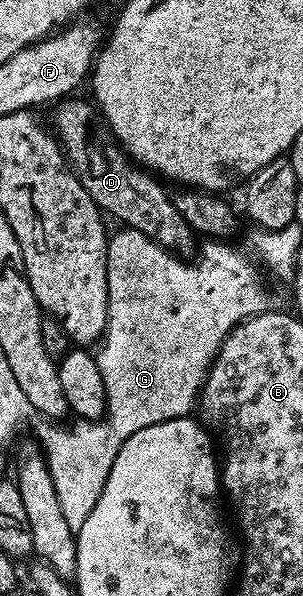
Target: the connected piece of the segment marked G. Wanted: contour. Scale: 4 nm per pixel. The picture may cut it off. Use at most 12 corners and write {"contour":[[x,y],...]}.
{"contour":[[144,233],[106,245],[106,413],[74,421],[74,532],[132,433],[191,414],[178,391],[178,258]]}

